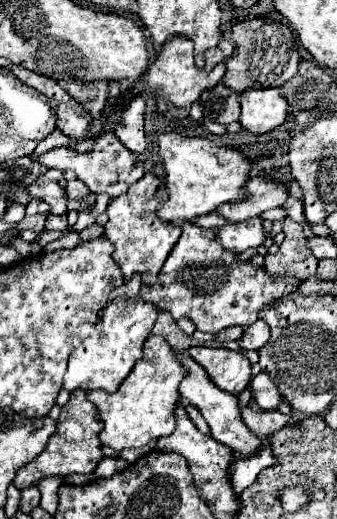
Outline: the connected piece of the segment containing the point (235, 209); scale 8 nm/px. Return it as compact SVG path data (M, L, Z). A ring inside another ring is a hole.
M251 177L245 189L249 189L249 197L245 197L245 201L221 205L221 209L217 209L217 215L225 217L227 221L243 221L249 217L257 217L267 209L281 207L287 195L285 187L279 187L279 183L273 185L271 181L261 177Z

